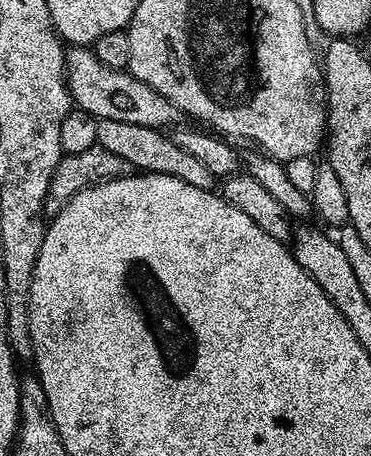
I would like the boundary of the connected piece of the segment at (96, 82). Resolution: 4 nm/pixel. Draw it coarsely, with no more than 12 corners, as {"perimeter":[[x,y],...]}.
{"perimeter":[[90,47],[65,52],[74,107],[98,121],[160,130],[180,123],[169,98]]}

